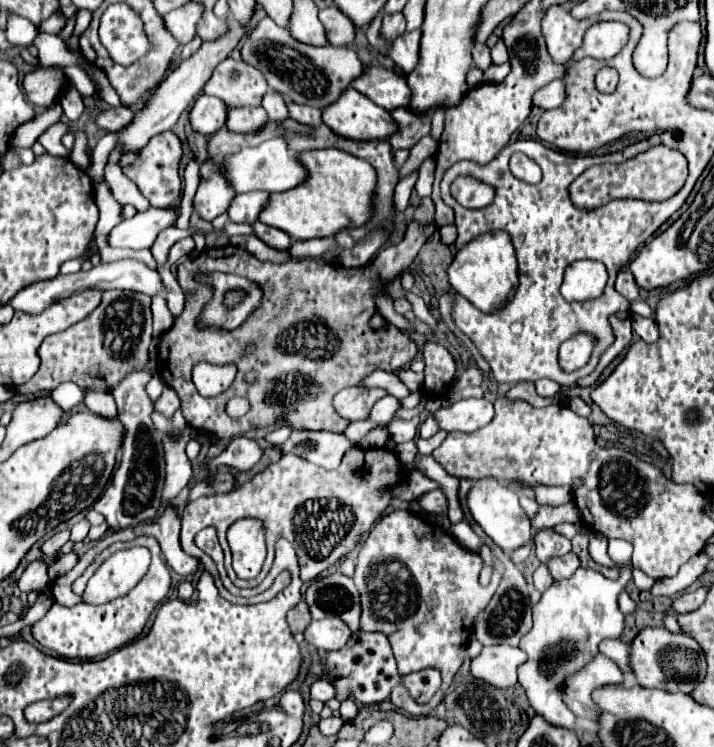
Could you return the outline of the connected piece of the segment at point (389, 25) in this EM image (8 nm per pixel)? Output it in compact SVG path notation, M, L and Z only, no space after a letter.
M394 13L394 15L384 15L382 17L382 35L388 41L396 39L398 35L402 35L404 27L406 27L406 21L404 21L402 13Z

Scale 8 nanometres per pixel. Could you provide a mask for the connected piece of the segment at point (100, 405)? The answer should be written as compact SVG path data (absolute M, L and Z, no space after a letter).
M88 391L84 405L102 417L116 417L116 403L110 391Z

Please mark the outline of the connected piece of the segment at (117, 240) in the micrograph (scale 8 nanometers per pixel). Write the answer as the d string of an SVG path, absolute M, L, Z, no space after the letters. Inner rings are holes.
M150 207L144 213L136 213L132 219L122 221L110 231L112 247L148 249L156 241L158 233L176 223L176 207Z

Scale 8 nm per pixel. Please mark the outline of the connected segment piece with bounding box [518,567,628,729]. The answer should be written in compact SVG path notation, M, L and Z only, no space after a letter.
M578 569L576 575L572 575L570 579L562 579L562 581L554 581L540 597L540 601L532 607L532 615L534 615L534 625L532 629L520 639L520 649L528 655L528 661L522 663L522 667L518 667L518 683L526 689L526 695L530 699L530 705L534 707L534 711L546 719L546 723L550 723L552 727L562 727L562 729L574 729L574 713L564 705L562 701L562 683L564 677L574 673L578 667L582 667L582 663L588 663L596 653L598 653L598 643L602 639L616 639L620 637L622 629L624 629L624 615L618 609L618 593L624 591L628 579L620 577L618 581L610 581L604 575L600 575L598 571L592 569Z

